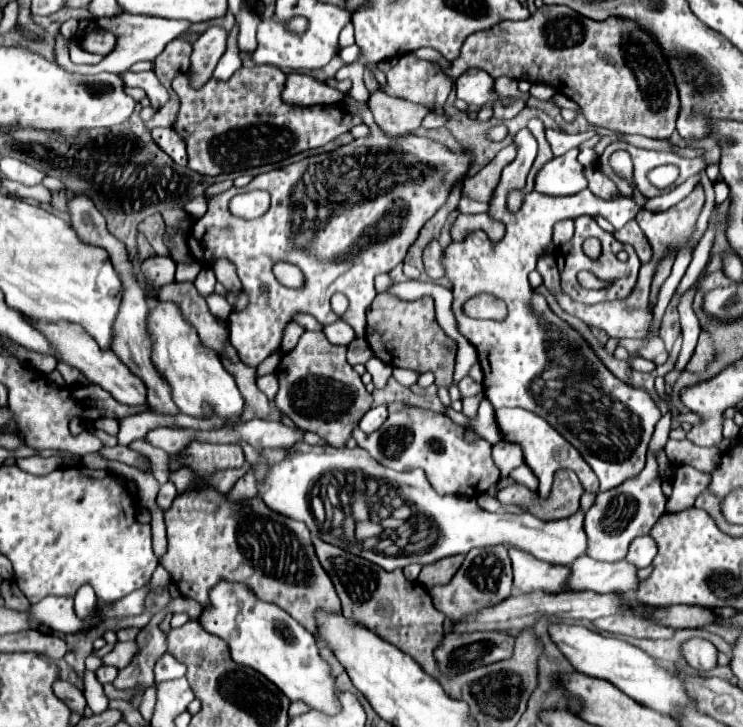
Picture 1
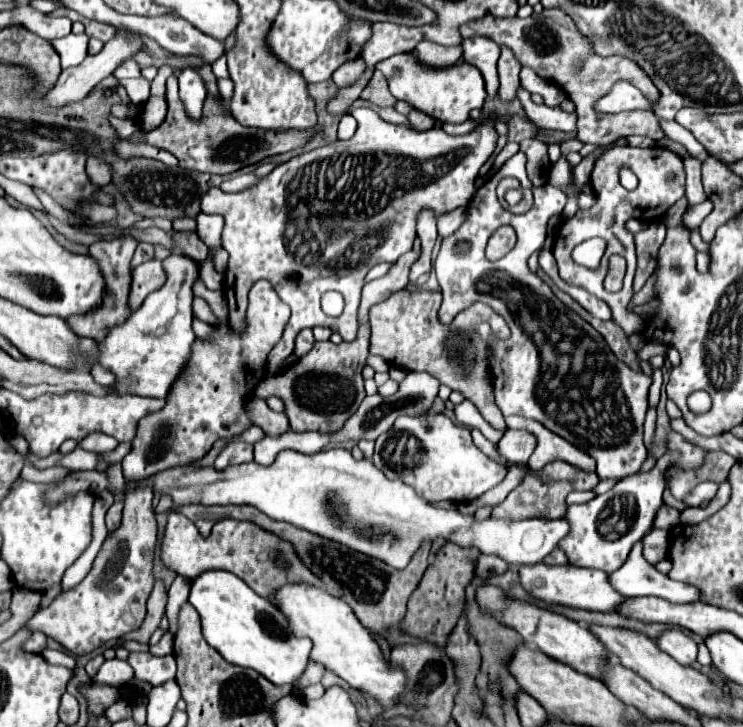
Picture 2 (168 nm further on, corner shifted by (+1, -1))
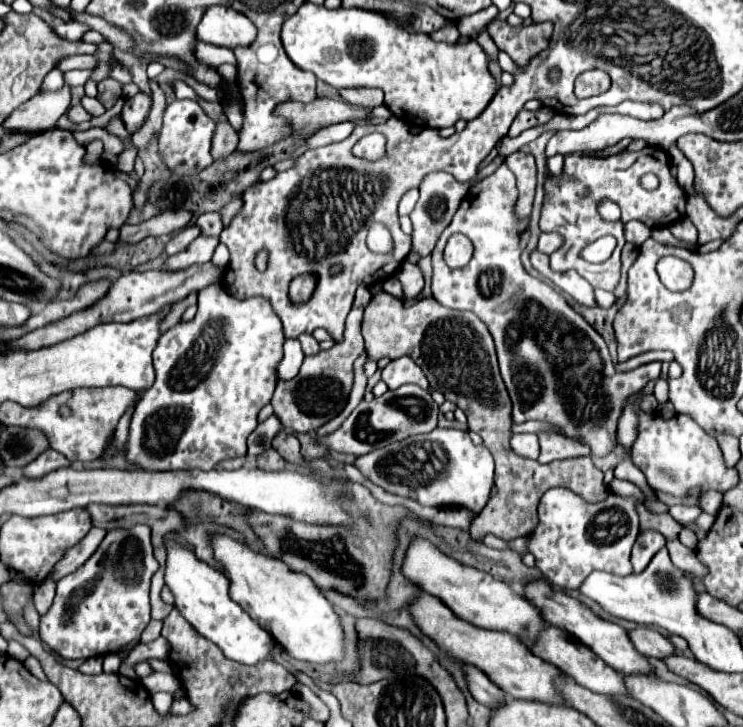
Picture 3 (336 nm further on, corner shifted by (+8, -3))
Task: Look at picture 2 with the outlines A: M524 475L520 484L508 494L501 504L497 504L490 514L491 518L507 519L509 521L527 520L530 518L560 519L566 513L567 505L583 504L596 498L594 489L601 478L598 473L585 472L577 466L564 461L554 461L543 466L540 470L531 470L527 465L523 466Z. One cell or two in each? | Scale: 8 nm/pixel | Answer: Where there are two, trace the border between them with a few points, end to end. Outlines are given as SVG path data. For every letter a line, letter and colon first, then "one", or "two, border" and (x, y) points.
A: two, border (592, 490), (574, 489), (568, 495), (566, 500), (568, 502)

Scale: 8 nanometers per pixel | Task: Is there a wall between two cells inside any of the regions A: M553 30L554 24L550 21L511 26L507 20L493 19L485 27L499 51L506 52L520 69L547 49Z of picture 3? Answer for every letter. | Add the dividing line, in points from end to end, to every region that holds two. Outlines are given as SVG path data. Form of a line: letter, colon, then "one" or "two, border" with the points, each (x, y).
A: one

